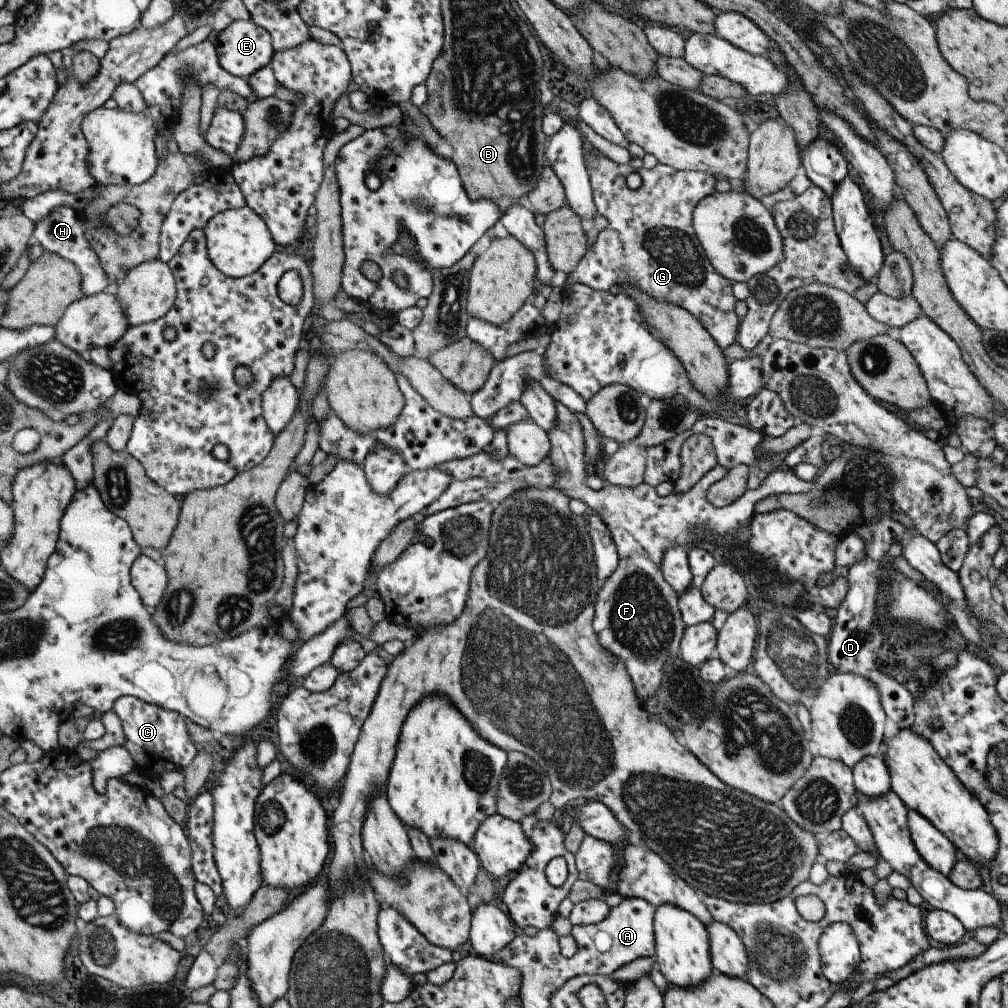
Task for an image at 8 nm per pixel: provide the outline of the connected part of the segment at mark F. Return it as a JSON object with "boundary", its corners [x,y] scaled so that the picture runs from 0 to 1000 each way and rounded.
{"boundary":[[[551,399],[553,407],[553,420],[543,429],[547,443],[545,453],[553,466],[555,472],[548,483],[558,485],[563,493],[566,495],[578,496],[589,508],[592,508],[597,516],[600,516],[601,522],[605,525],[608,537],[610,538],[613,549],[613,562],[611,565],[597,578],[595,581],[590,599],[591,611],[589,611],[589,625],[593,629],[593,635],[599,643],[603,643],[607,649],[611,649],[613,653],[619,655],[623,669],[631,681],[631,689],[634,692],[643,692],[649,690],[651,683],[655,681],[657,662],[663,654],[668,654],[676,642],[676,633],[678,632],[680,623],[679,616],[676,612],[676,607],[673,599],[674,589],[659,575],[656,566],[656,558],[659,547],[662,544],[674,540],[680,544],[681,540],[687,540],[694,534],[706,536],[710,532],[720,532],[721,528],[730,528],[730,525],[736,524],[739,520],[744,518],[744,514],[749,510],[749,500],[763,491],[770,491],[771,489],[801,489],[804,486],[813,487],[817,486],[821,481],[827,477],[833,478],[836,471],[839,469],[839,460],[848,450],[859,451],[862,450],[862,445],[851,445],[850,443],[843,443],[841,447],[835,449],[836,452],[827,455],[820,465],[813,470],[807,478],[800,478],[794,476],[789,472],[786,464],[782,468],[776,466],[767,466],[759,477],[750,486],[741,486],[738,492],[731,494],[726,500],[719,503],[710,504],[705,501],[701,495],[701,486],[710,477],[716,476],[721,464],[716,461],[710,461],[705,464],[688,482],[686,482],[678,489],[665,489],[660,493],[652,489],[651,483],[646,483],[639,478],[628,483],[611,482],[608,480],[601,480],[595,486],[587,486],[580,479],[581,462],[578,461],[578,444],[580,443],[578,427],[573,415],[565,406]]]}

